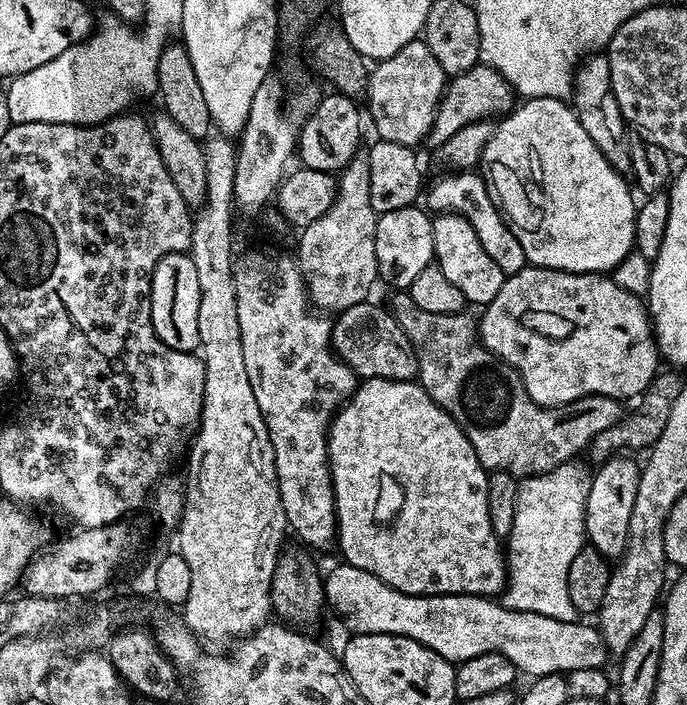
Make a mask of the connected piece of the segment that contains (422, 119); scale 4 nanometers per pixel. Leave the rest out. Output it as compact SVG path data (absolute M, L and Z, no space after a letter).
M422 38L406 42L398 54L379 61L368 77L366 112L372 115L376 136L381 140L416 146L428 135L436 117L436 107L444 95L446 73L436 55Z

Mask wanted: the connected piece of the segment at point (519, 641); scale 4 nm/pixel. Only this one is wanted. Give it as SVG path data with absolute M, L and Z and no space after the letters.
M338 562L328 574L325 575L324 581L324 597L327 605L330 608L334 608L335 612L338 614L339 618L342 620L343 624L346 626L347 630L351 635L362 635L362 634L382 634L390 633L395 636L410 638L412 641L418 642L420 645L426 646L430 650L434 650L436 654L440 654L442 658L446 658L453 664L459 664L462 661L469 661L470 658L478 657L480 654L486 653L500 653L504 657L510 659L519 673L528 674L530 678L535 678L537 676L545 676L546 674L561 673L567 674L573 672L574 670L588 670L596 668L604 668L606 663L606 658L608 658L608 651L605 646L604 639L601 638L599 629L595 626L588 626L586 624L580 624L581 621L568 621L550 618L549 615L544 614L534 614L533 611L514 611L505 607L503 603L492 599L491 597L484 597L478 595L406 595L402 594L401 591L394 590L393 587L389 586L388 583L382 582L377 575L370 574L369 571L361 570L356 566L350 566L349 564Z

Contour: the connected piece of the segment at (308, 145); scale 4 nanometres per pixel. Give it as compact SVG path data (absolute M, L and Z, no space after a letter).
M332 90L329 96L321 95L315 101L312 113L308 116L308 121L301 123L298 128L298 160L303 167L310 170L322 170L333 174L339 173L349 162L355 158L361 151L360 148L360 112L362 116L362 108L360 108L355 99L351 96L343 96L342 93Z

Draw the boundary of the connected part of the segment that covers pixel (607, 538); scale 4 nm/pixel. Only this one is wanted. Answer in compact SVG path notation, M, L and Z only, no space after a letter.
M617 454L595 469L590 494L586 498L584 534L589 545L605 558L620 558L626 550L630 514L638 491L641 465L631 460L631 455Z

